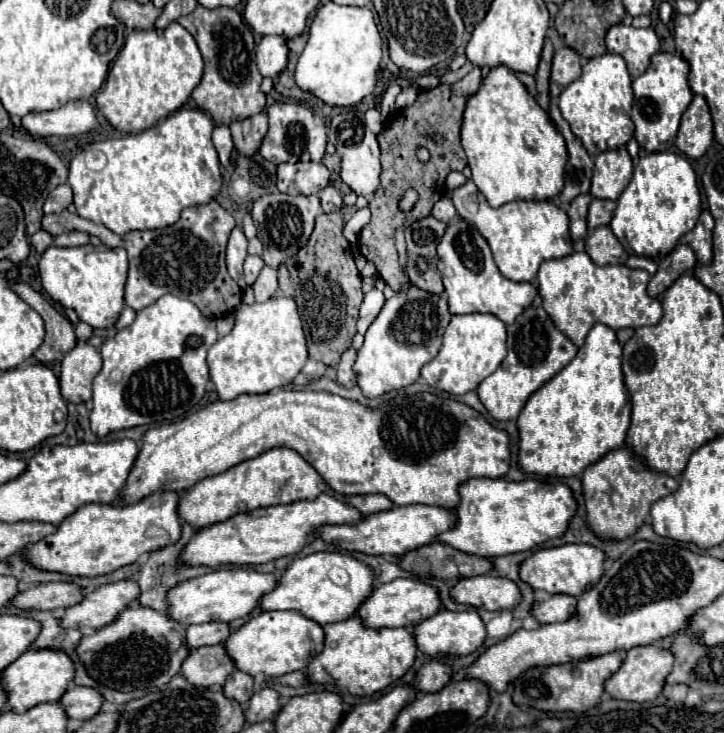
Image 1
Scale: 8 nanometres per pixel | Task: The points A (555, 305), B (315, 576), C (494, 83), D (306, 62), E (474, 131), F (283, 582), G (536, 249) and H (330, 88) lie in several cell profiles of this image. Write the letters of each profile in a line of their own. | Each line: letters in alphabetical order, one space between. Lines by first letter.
A
B F
C E
D H
G

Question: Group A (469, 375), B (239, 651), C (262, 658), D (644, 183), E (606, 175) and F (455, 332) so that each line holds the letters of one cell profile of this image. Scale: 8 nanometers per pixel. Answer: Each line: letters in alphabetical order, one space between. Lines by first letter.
A F
B C
D
E

